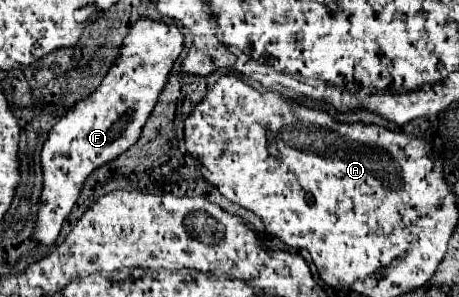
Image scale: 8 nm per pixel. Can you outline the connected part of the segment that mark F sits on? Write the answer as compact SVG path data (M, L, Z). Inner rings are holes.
M140 17L122 41L116 61L110 65L100 87L78 101L52 127L42 149L44 189L40 195L40 211L36 219L34 239L52 245L60 233L64 219L70 215L84 181L102 165L114 161L128 151L142 133L162 89L168 83L174 61L184 47L184 35L176 25L166 25L150 17Z

